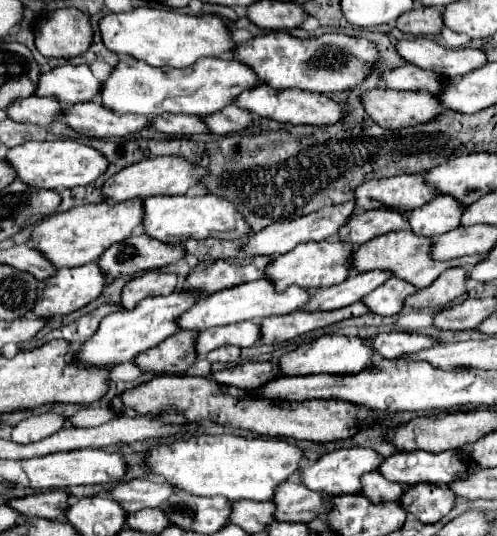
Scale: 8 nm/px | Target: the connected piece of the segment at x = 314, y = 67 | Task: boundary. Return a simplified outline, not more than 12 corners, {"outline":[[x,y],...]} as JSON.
{"outline":[[268,32],[236,46],[274,90],[342,94],[380,54],[340,32]]}

